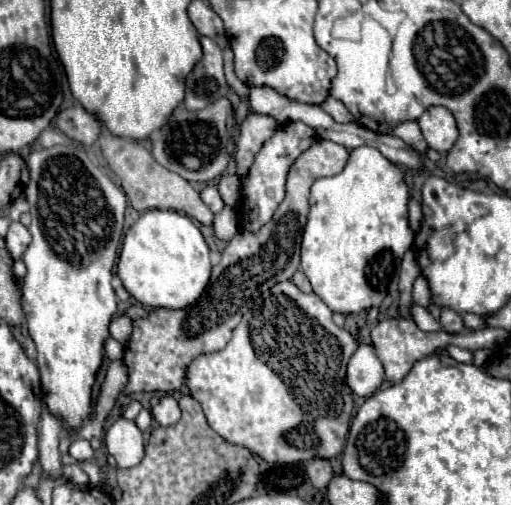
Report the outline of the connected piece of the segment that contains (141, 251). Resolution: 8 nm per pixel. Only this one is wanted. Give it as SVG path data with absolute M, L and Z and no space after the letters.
M149 210L125 234L117 276L125 290L149 308L185 308L205 290L211 274L209 248L193 220L175 210Z

